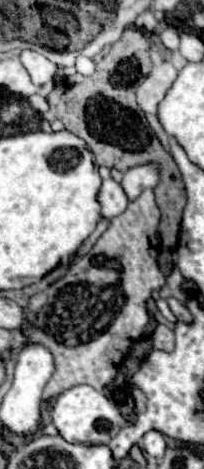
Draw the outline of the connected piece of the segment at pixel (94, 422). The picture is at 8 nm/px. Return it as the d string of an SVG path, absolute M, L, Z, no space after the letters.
M75 385L63 391L51 409L51 419L65 441L85 443L85 445L107 445L127 423L119 413L117 405L89 385Z

